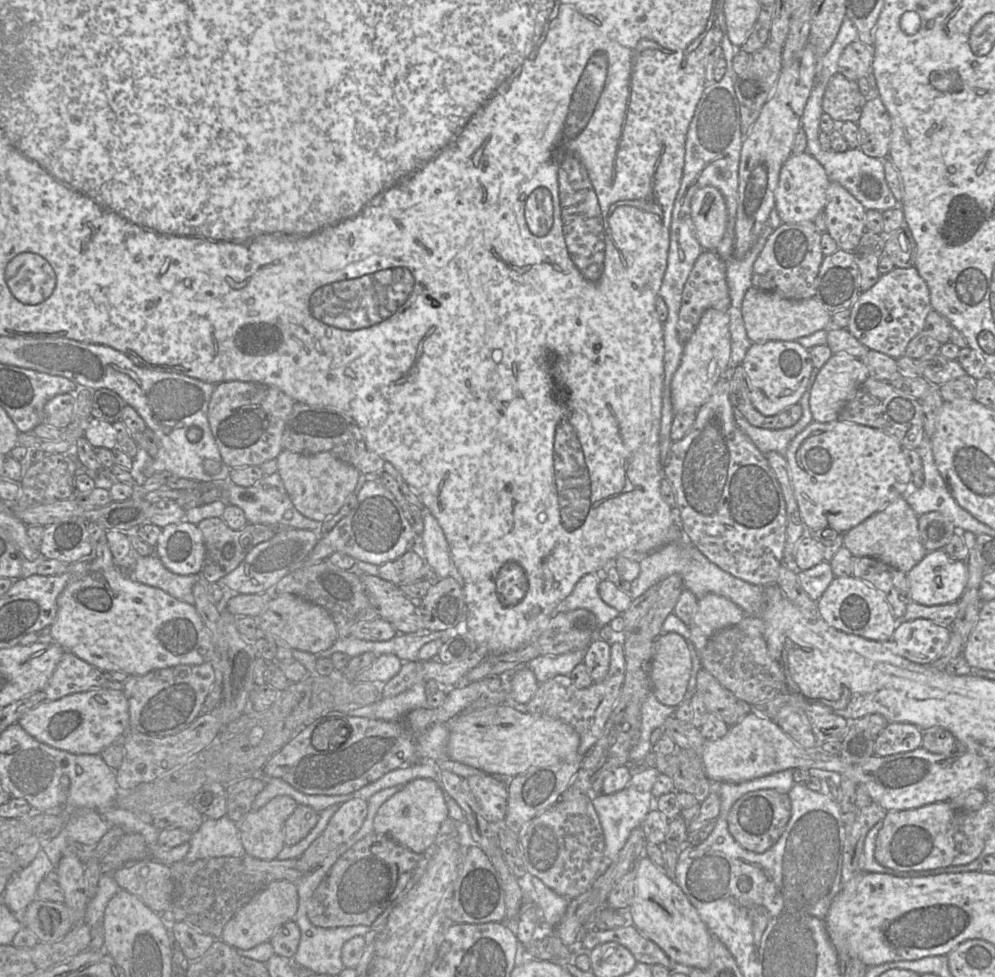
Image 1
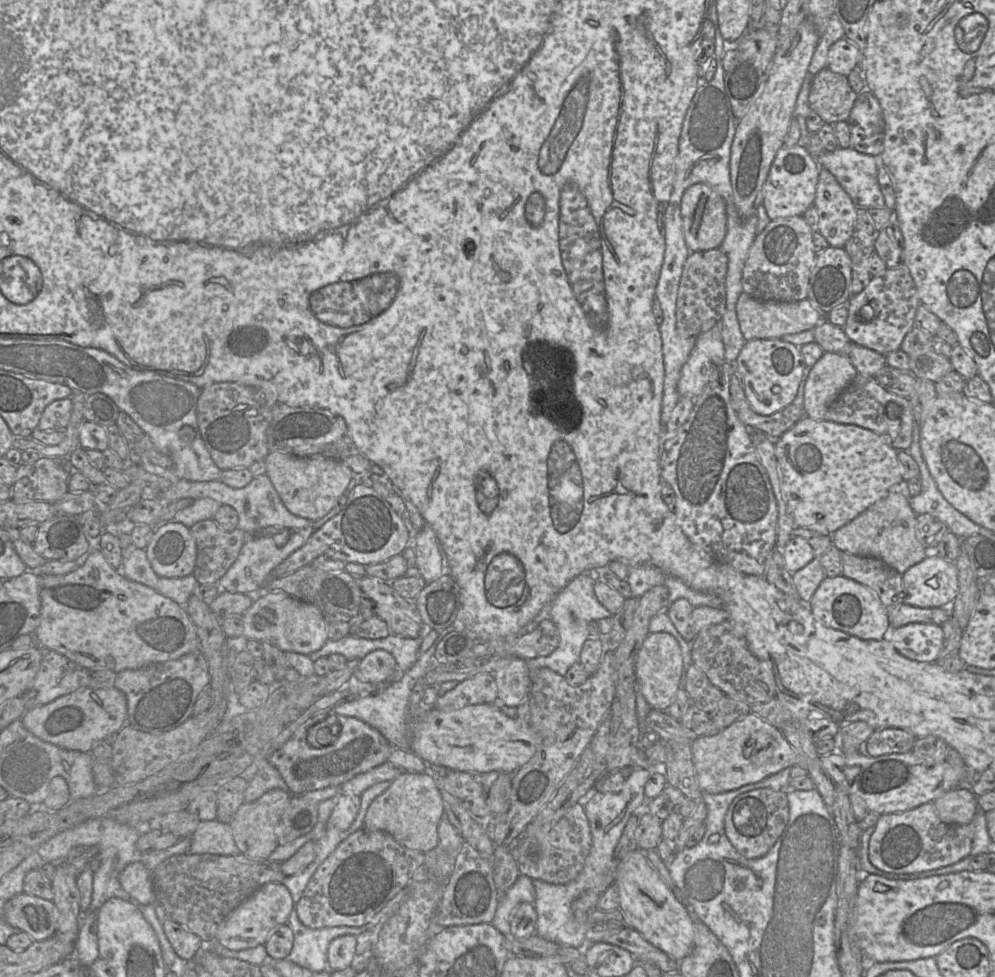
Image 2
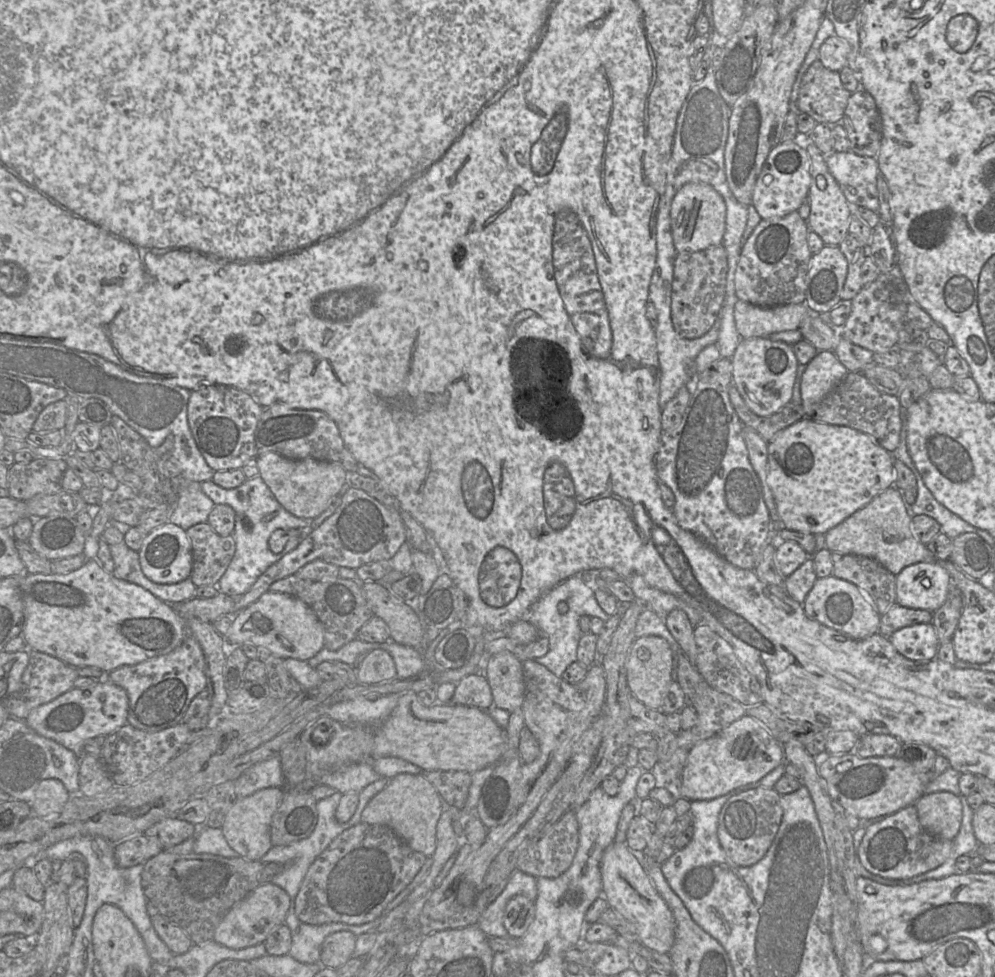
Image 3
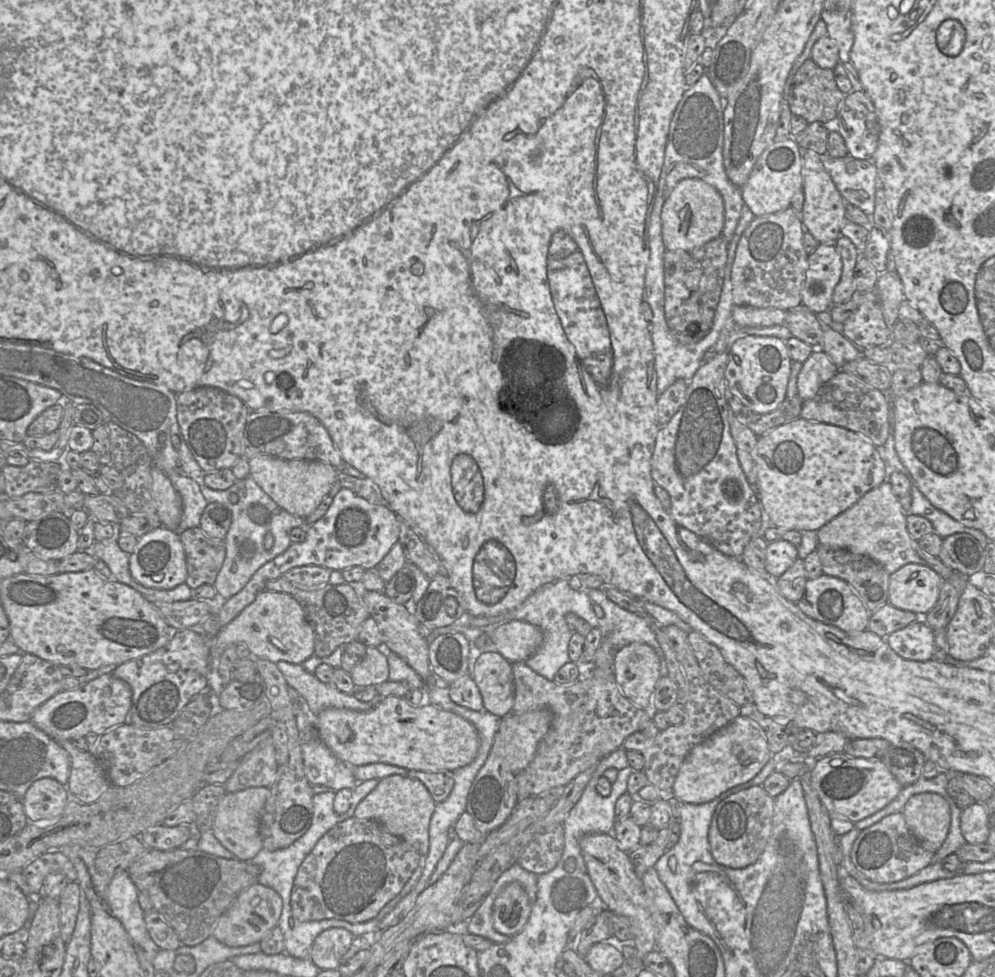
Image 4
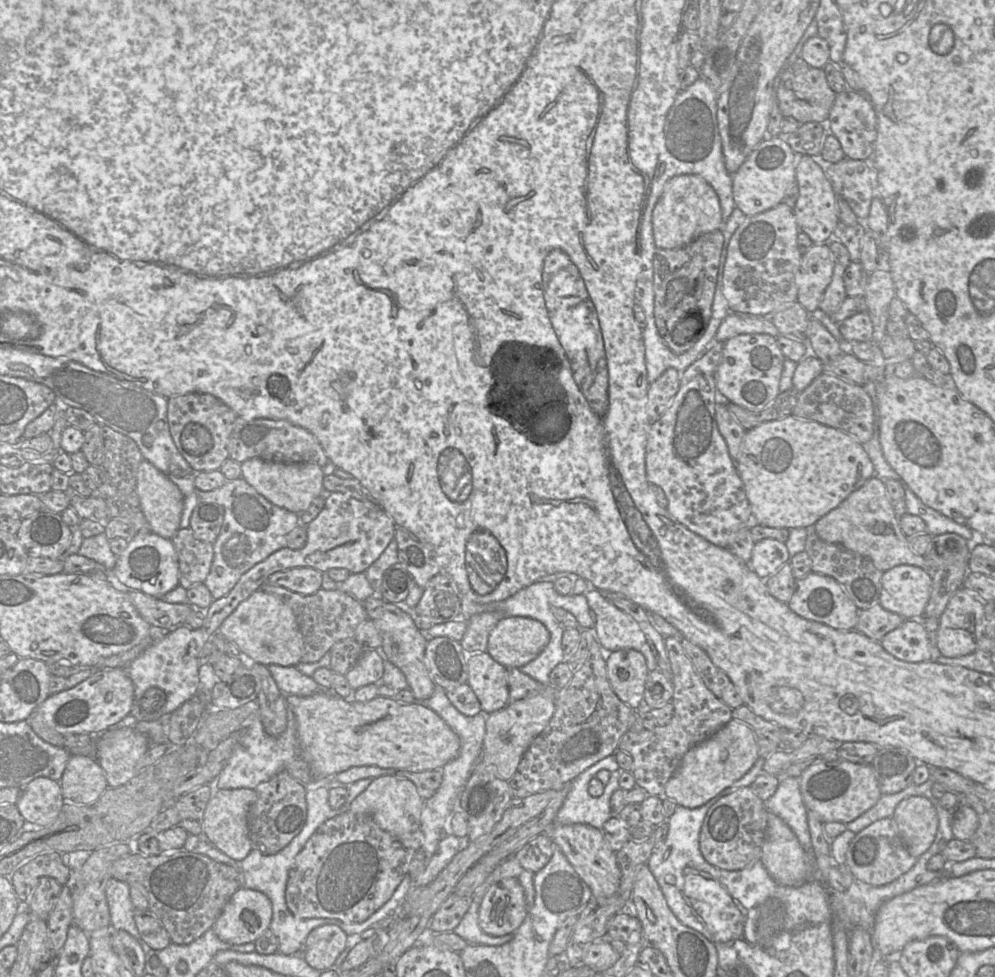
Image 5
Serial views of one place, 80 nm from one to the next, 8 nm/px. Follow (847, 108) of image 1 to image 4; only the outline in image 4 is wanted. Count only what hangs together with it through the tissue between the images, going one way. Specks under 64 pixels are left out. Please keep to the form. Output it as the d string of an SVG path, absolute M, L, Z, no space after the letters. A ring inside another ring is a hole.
M811 59L801 65L793 80L787 79L784 89L784 100L792 114L803 117L808 123L833 121L838 114L844 95L836 85L833 69L823 69Z

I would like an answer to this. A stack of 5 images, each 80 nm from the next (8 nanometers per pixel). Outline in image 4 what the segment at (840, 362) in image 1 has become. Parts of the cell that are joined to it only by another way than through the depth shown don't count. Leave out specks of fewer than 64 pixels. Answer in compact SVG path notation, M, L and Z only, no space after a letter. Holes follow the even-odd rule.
M821 349L813 351L803 363L798 375L797 388L800 399L804 402L812 399L818 390L839 371L831 358Z

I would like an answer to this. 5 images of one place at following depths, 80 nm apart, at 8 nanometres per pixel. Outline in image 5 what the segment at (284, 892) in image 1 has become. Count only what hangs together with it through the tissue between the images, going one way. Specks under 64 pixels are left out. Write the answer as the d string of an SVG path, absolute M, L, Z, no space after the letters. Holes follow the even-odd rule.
M242 887L232 895L212 929L230 944L254 943L269 928L272 914L271 901L264 893Z

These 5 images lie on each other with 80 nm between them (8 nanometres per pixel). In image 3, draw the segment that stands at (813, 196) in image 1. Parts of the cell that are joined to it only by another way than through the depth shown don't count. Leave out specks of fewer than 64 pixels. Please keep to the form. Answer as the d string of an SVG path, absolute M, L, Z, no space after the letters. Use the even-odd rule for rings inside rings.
M795 141L781 142L771 149L752 194L752 206L762 219L783 217L798 211L805 200L811 184L811 159L804 147Z

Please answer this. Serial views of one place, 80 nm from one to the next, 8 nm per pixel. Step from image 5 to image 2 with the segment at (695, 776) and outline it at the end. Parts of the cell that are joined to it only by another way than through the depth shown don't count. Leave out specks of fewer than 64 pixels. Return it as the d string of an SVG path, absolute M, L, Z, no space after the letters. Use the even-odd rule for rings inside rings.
M749 713L713 736L700 736L691 743L692 761L698 784L704 793L719 794L754 784L794 765L799 766L799 755L781 731L761 717Z

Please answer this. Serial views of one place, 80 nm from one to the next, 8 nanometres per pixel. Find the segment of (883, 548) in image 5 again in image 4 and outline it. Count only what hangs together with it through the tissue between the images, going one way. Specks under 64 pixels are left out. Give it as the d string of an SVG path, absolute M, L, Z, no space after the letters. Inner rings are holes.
M884 481L817 530L818 542L866 556L880 564L889 574L909 563L927 566L944 580L959 572L945 565L937 556L930 555L920 548L918 541L913 539L907 530L907 514L902 510L899 498L894 494L891 484Z

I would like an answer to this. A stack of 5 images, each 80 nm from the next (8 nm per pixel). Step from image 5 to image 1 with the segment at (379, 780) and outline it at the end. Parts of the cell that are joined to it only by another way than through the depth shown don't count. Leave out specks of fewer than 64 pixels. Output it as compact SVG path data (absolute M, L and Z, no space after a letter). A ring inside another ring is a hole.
M417 779L405 785L379 808L374 819L374 832L422 854L434 845L441 824L448 817L448 806L441 787L431 779Z

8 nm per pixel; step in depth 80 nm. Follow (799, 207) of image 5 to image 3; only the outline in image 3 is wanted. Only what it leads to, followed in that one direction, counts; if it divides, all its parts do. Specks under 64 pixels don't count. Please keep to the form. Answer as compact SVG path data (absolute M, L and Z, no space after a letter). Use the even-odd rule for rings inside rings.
M798 134L794 140L808 152L811 159L811 184L808 193L810 214L807 221L811 231L816 232L825 245L839 246L845 236L849 233L852 206L846 200L840 186L830 174L825 162L825 155L810 141L806 139L807 134Z

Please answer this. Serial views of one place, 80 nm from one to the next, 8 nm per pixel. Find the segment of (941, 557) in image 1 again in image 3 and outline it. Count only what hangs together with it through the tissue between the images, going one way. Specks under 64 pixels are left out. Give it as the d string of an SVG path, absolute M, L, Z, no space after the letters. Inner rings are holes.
M915 563L896 575L896 603L907 608L934 612L946 601L950 589L949 573L937 563Z

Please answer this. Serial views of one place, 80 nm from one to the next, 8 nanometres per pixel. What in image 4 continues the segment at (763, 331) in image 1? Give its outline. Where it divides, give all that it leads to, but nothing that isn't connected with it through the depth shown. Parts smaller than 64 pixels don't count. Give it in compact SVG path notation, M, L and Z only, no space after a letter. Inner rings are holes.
M734 305L732 320L738 328L785 326L788 311Z

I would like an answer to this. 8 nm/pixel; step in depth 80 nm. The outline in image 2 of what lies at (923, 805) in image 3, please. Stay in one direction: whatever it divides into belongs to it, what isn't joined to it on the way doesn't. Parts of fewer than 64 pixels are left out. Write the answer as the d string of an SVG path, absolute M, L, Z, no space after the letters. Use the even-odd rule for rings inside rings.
M970 788L950 790L933 803L938 817L946 824L968 824L978 810L977 796Z

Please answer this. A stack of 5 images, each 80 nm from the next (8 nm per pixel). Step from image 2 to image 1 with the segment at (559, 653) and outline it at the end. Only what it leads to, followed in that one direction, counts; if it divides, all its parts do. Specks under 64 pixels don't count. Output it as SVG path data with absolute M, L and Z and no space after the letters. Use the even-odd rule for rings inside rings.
M589 573L581 577L571 594L556 607L554 614L586 609L595 615L599 626L609 625L620 612L601 599L598 592L599 582L599 573ZM577 650L560 655L541 655L524 666L534 672L539 684L558 675L568 675L582 663L586 650Z

